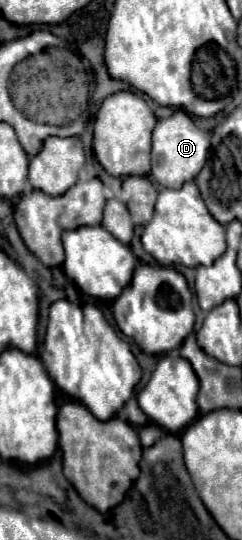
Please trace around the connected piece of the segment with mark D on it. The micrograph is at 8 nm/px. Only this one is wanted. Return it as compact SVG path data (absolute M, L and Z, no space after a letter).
M177 110L173 116L159 120L153 130L151 178L165 188L177 190L201 172L203 164L207 162L207 154L209 154L209 134L199 130L183 110Z

